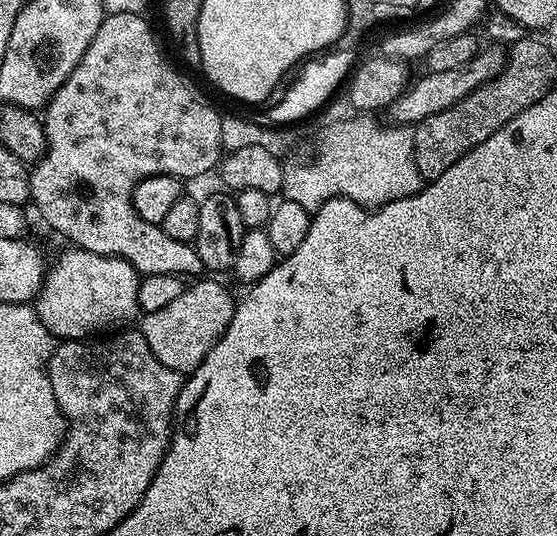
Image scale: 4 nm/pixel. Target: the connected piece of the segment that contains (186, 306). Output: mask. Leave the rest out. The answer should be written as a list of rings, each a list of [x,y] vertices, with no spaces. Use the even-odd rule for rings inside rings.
[[[199,281],[196,285],[188,284],[181,291],[181,295],[178,295],[177,299],[170,300],[165,307],[158,308],[152,313],[142,314],[141,332],[145,343],[149,343],[153,355],[157,355],[157,359],[161,363],[165,363],[165,367],[184,375],[190,375],[207,358],[209,351],[217,343],[217,339],[221,339],[221,335],[225,335],[225,331],[233,319],[236,304],[236,298],[234,296],[231,298],[230,291],[219,281]]]

